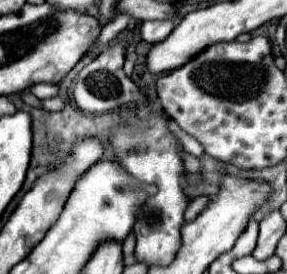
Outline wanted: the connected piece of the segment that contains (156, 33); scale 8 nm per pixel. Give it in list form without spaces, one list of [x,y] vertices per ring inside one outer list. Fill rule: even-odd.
[[[159,19],[159,21],[143,21],[139,27],[141,39],[145,43],[159,43],[163,39],[167,39],[167,35],[173,31],[175,21],[173,19]]]

